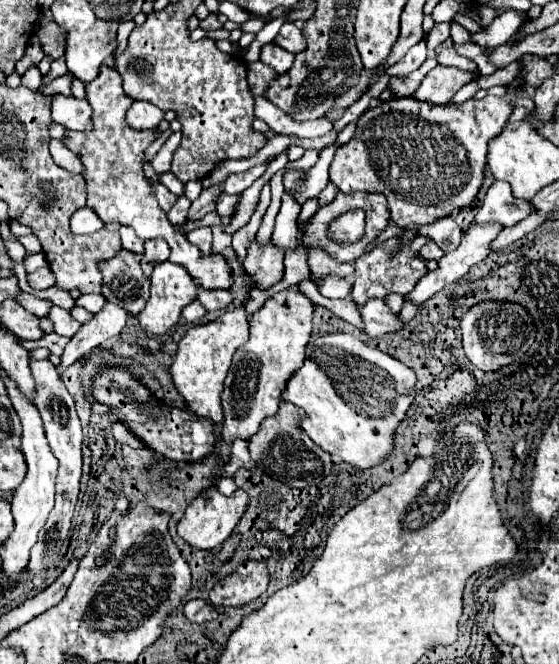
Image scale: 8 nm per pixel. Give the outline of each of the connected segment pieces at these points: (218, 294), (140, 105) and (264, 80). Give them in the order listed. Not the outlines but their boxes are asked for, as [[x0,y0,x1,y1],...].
[[197,287,233,311],[127,101,163,129],[247,61,275,95]]

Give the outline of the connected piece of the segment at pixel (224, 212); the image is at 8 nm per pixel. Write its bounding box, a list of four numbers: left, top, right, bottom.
[217,195,241,219]

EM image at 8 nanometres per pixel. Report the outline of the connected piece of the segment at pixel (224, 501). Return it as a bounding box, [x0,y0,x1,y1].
[177,489,249,551]

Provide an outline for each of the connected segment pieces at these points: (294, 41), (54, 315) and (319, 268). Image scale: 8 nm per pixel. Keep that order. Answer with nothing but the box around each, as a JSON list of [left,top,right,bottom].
[[275,25,307,55],[49,305,81,337],[307,249,353,275]]

